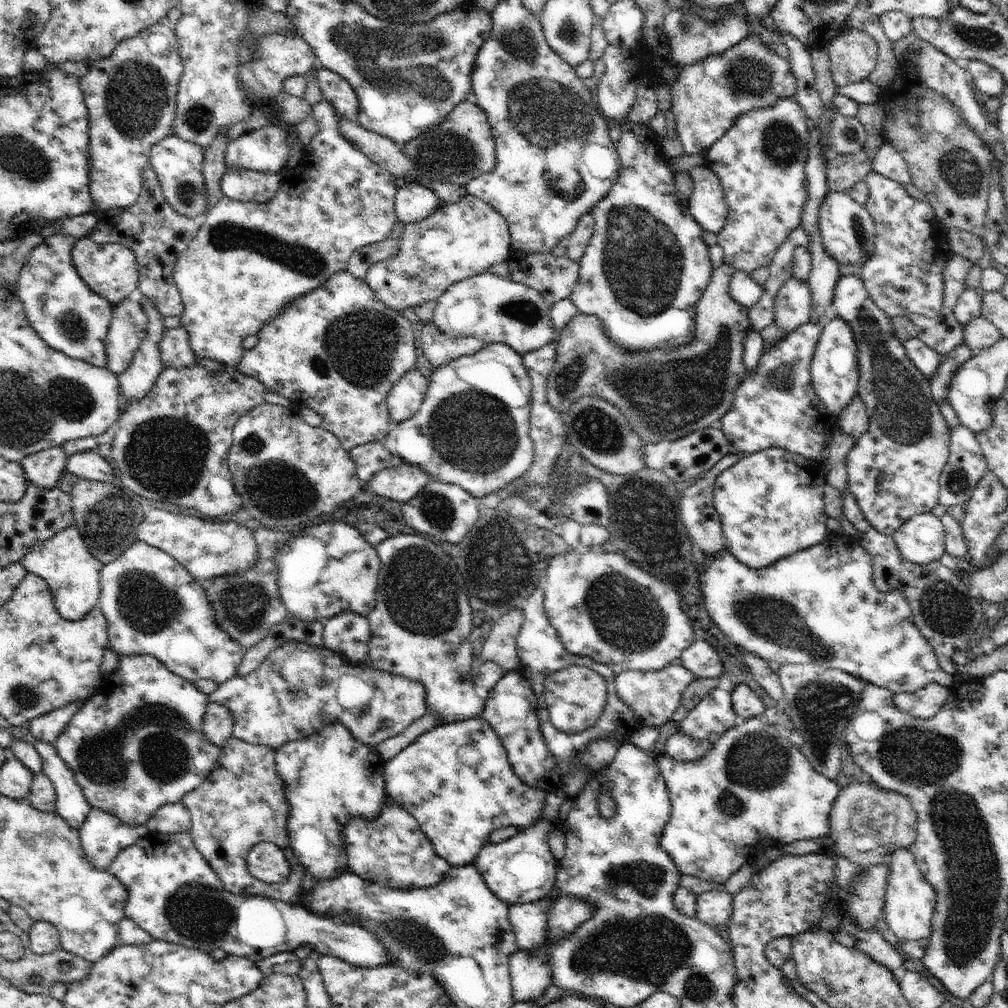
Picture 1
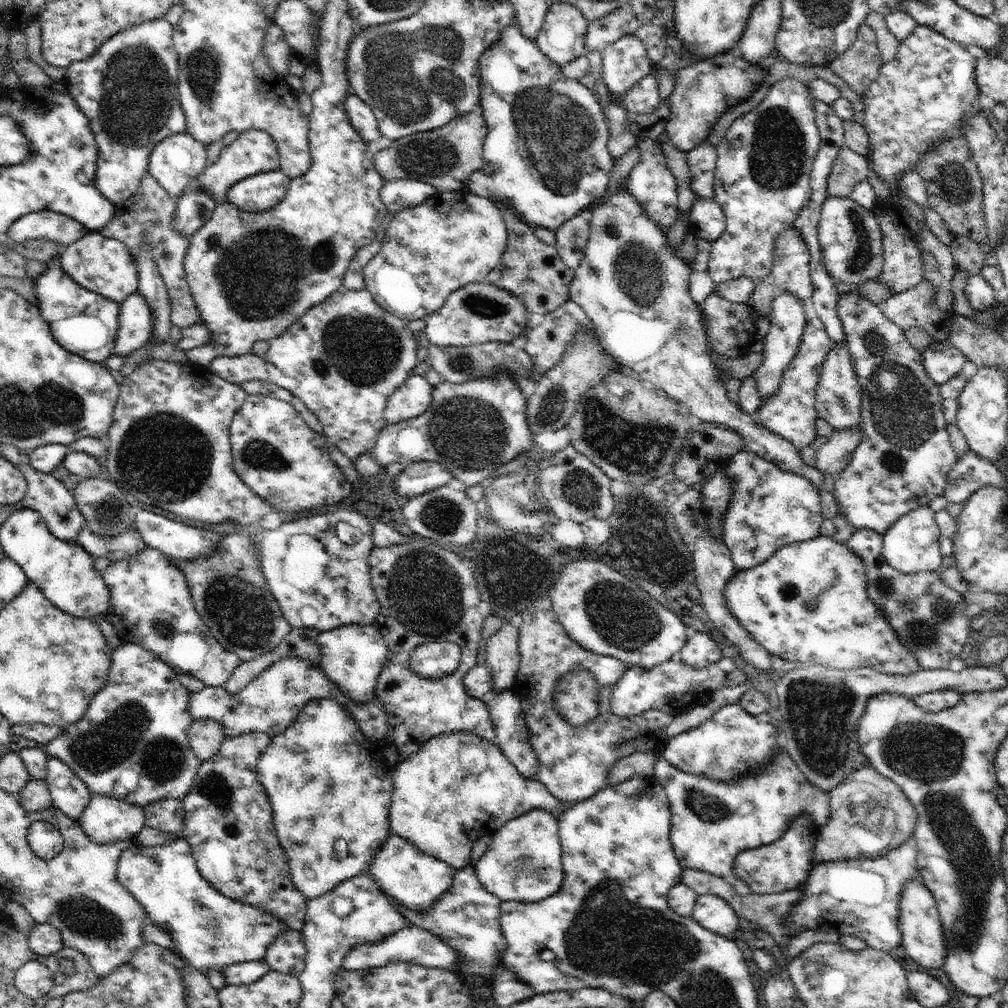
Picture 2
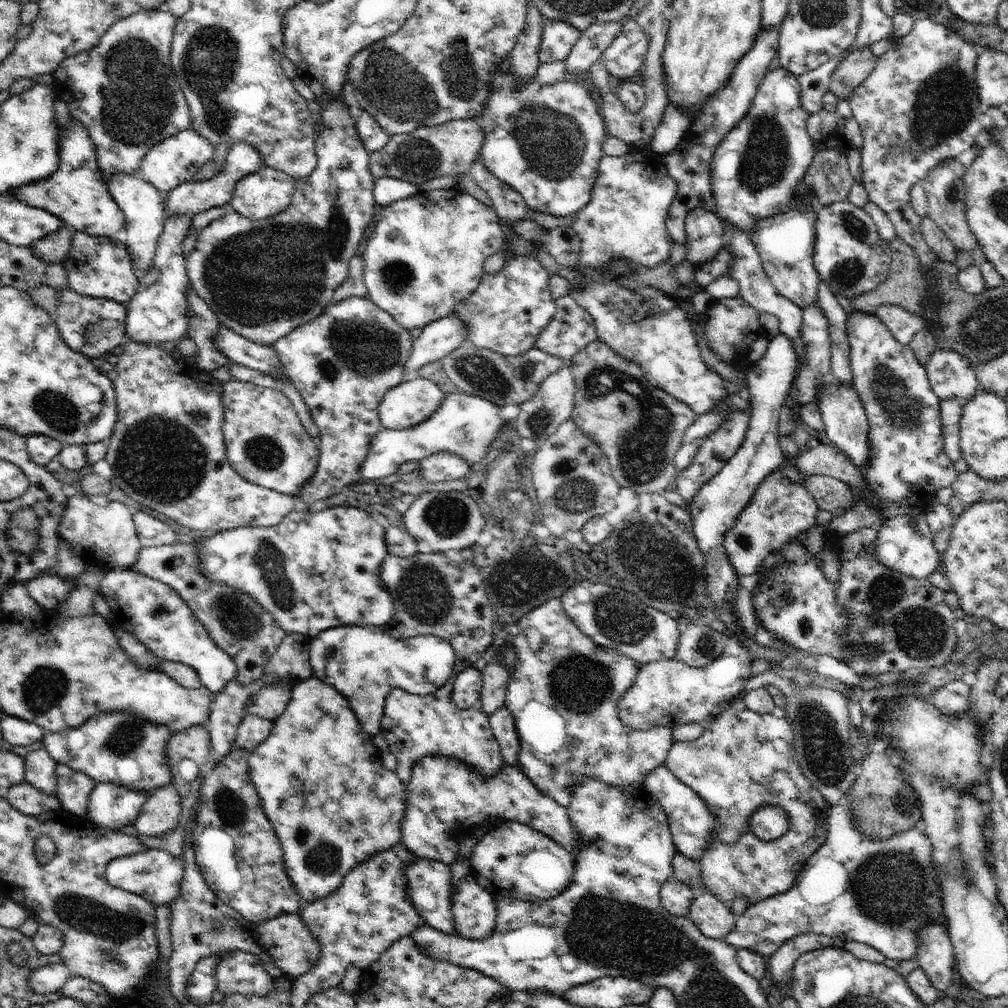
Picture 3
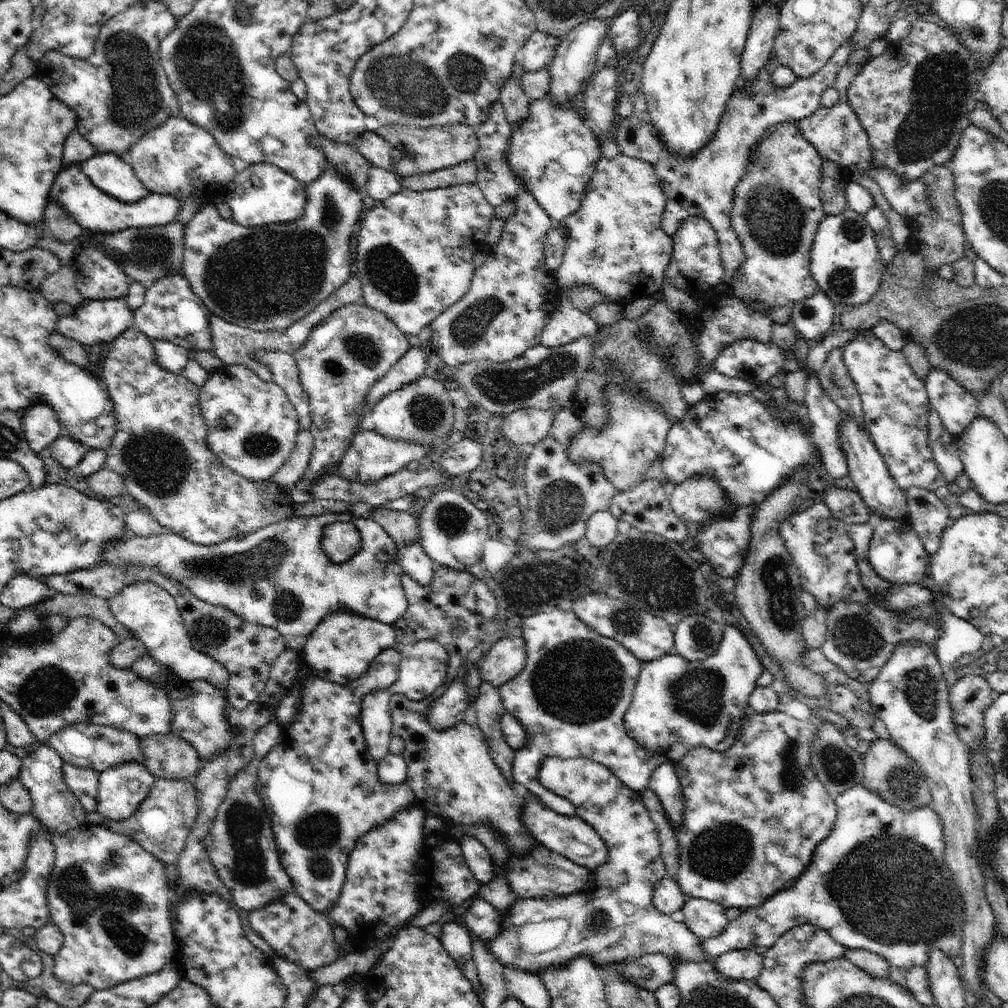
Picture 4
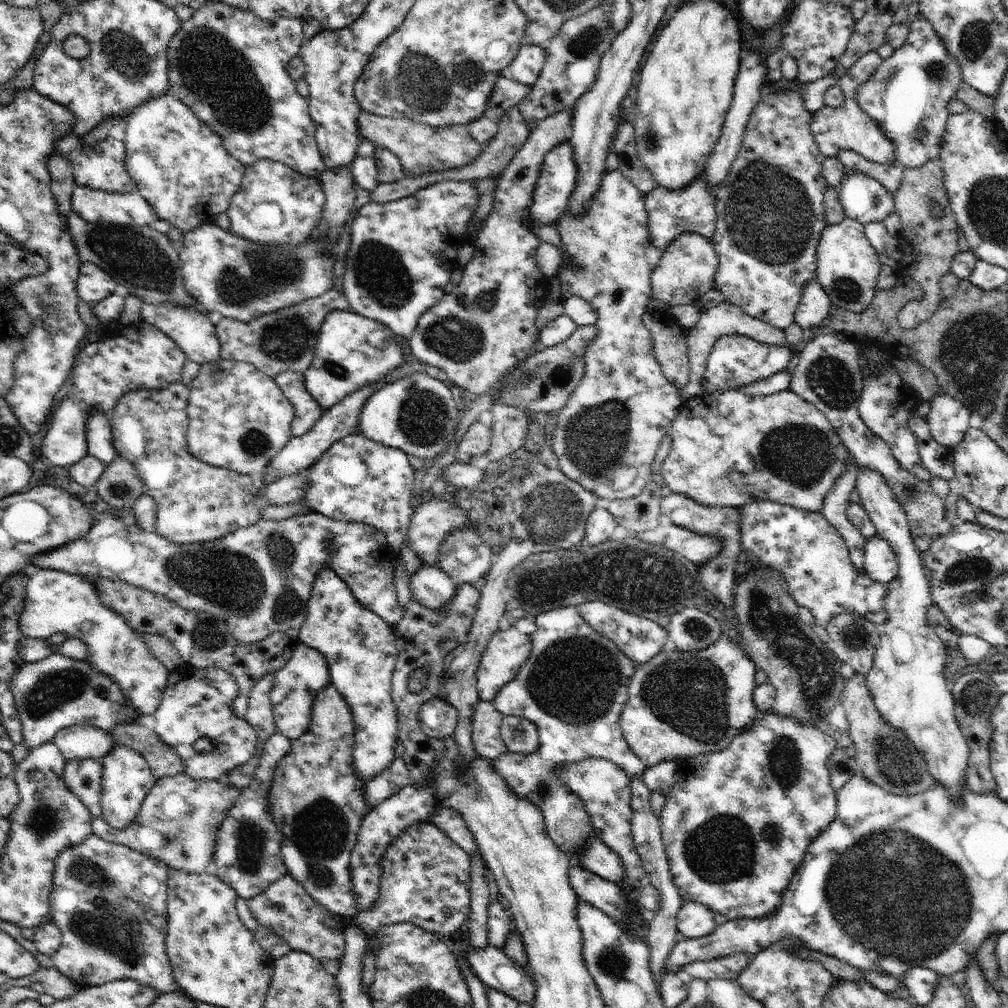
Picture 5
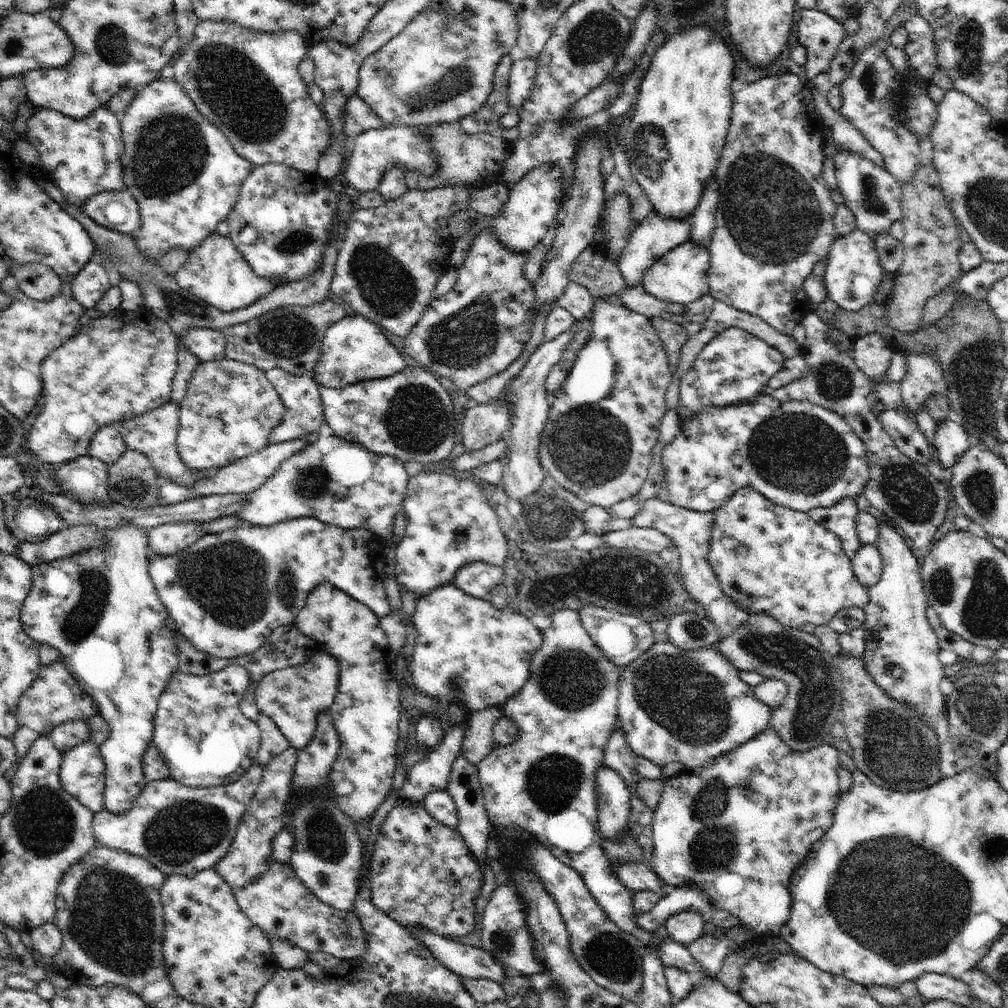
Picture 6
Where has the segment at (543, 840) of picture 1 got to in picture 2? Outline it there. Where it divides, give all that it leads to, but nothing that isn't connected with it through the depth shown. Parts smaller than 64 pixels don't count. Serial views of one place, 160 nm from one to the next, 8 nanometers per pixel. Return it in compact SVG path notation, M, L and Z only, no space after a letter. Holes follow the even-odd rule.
M534 809L492 834L488 850L473 865L482 886L501 901L537 903L555 895L564 882L559 820L547 810Z

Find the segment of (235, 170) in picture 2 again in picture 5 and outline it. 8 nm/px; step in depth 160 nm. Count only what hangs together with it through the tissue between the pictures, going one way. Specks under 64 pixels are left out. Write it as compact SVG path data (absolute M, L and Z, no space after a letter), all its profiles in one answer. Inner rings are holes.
M78 185L71 203L73 211L91 223L145 227L159 220L153 206L138 192L113 193Z

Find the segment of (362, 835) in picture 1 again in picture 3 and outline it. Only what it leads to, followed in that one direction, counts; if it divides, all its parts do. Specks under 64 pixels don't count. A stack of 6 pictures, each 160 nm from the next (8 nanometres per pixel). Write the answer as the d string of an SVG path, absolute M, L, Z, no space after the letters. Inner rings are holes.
M415 858L415 863L407 866L403 873L407 877L407 900L410 901L423 917L426 925L434 927L444 935L458 935L453 927L452 901L450 892L453 889L451 865L444 861Z

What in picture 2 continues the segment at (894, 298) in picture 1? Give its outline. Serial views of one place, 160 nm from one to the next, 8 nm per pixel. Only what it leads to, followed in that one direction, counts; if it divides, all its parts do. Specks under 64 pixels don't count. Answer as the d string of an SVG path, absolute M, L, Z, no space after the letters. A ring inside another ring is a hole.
M892 192L884 202L875 204L870 209L873 215L878 219L882 231L882 246L884 255L884 264L880 274L874 281L886 285L892 295L914 288L922 279L924 279L924 267L921 255L919 231L923 228L920 221L912 219L910 215L901 207L901 201L905 196L900 193Z

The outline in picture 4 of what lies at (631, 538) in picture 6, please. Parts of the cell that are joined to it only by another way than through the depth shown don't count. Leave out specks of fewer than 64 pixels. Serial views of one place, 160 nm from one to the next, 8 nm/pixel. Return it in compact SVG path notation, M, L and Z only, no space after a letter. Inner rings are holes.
M756 505L738 507L730 518L714 521L700 530L696 539L697 544L708 560L707 563L710 564L712 571L716 572L718 576L736 577L745 565L745 557L751 541L751 524L756 509Z

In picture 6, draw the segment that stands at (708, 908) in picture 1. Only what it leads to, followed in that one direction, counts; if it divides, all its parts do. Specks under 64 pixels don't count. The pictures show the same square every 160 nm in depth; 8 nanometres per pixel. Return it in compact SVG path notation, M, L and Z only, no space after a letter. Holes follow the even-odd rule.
M688 909L669 916L665 927L672 941L686 946L704 934L705 922L699 910Z

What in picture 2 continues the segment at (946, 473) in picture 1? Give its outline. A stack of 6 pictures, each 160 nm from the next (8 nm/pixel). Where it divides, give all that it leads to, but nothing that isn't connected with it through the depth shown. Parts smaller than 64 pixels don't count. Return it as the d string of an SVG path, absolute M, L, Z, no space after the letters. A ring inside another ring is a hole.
M969 449L957 456L957 463L952 465L947 474L947 483L942 495L952 504L966 503L971 494L986 485L1005 490L1007 478L988 459L983 459Z

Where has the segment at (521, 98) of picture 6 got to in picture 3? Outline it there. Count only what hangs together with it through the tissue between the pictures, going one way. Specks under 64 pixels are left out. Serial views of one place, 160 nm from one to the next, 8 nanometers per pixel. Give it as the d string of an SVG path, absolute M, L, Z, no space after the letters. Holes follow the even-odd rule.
M546 21L541 34L538 56L540 63L566 60L572 47L582 34L566 21Z

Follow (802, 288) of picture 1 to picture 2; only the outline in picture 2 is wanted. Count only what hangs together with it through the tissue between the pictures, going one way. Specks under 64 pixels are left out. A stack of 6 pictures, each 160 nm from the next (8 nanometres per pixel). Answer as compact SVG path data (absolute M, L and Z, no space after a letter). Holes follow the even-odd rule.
M779 291L771 303L771 308L769 331L763 339L765 348L762 350L762 353L765 358L760 367L752 374L753 377L756 377L762 403L778 390L783 372L788 364L791 364L791 360L798 350L800 337L807 323L804 304L802 304L802 301L791 292Z

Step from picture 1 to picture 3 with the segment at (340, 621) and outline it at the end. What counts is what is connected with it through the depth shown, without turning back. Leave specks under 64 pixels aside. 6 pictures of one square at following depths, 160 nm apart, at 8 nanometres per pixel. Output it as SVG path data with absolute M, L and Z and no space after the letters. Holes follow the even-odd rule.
M344 625L320 632L311 638L309 653L314 676L333 686L348 700L364 732L372 737L380 732L385 700L394 687L403 688L415 695L426 696L442 688L455 667L455 650L447 640L434 635L418 635L396 640L382 627L375 626Z

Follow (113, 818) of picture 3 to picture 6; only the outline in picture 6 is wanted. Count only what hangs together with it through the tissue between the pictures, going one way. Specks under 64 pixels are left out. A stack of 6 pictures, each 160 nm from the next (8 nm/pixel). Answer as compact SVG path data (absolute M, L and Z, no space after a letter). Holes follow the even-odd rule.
M125 525L121 529L108 529L105 532L105 548L92 549L70 557L63 558L51 563L44 563L32 567L33 585L31 591L25 598L21 610L21 623L24 632L28 633L30 638L37 640L40 644L49 644L58 648L61 654L62 661L66 663L69 671L75 676L80 688L85 693L88 693L94 699L98 712L108 722L111 732L109 738L99 746L104 764L105 764L105 789L104 789L104 809L110 811L115 815L124 815L133 807L133 802L140 796L140 793L146 788L147 782L143 773L143 756L148 745L153 742L154 730L154 715L157 709L158 699L164 689L167 687L168 681L174 672L178 671L179 660L177 655L177 648L175 642L177 641L177 634L175 622L167 613L166 607L162 604L157 590L153 585L151 575L149 572L150 548L146 533L140 529L134 528L131 525Z

